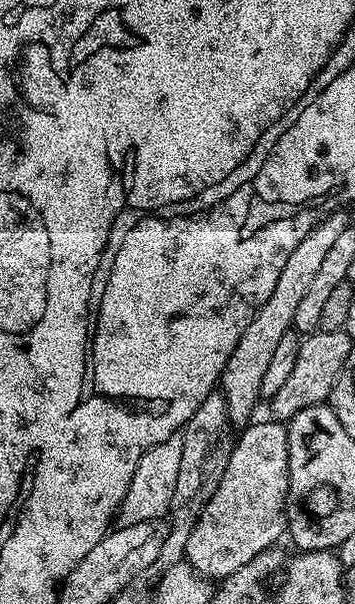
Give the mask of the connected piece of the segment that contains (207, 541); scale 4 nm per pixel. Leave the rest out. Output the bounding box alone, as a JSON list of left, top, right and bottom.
[184,422,288,581]

